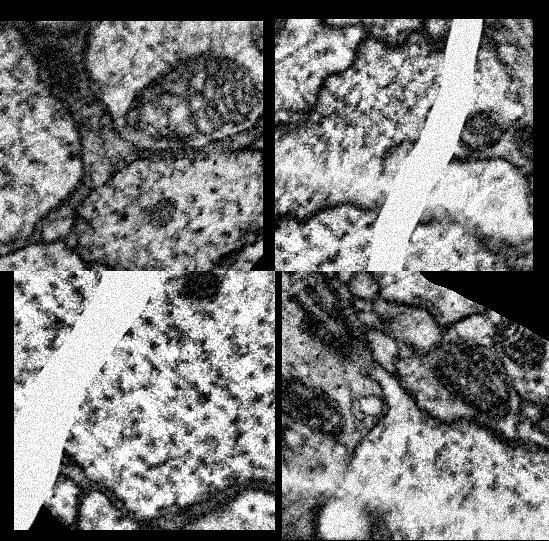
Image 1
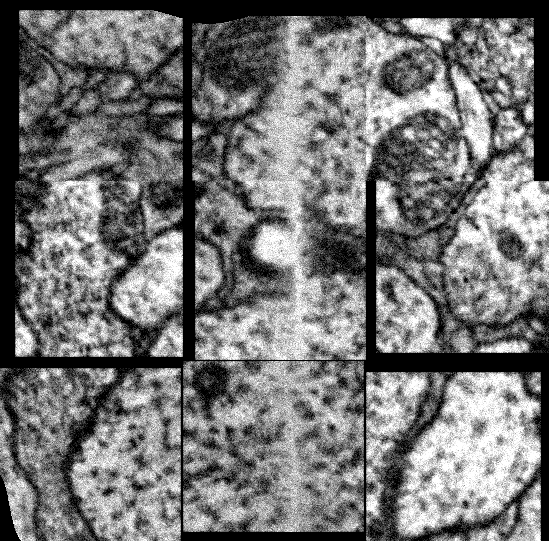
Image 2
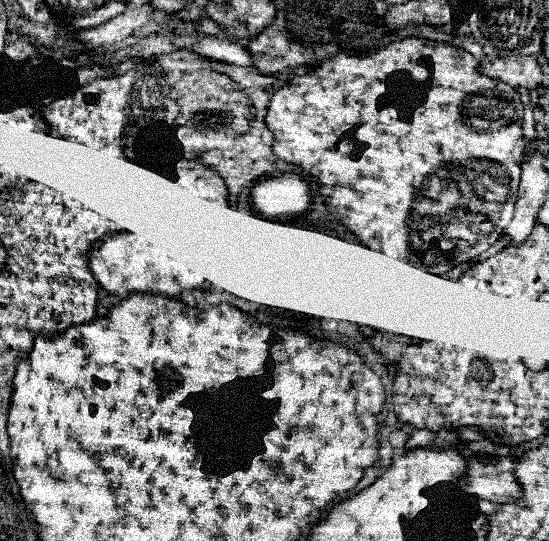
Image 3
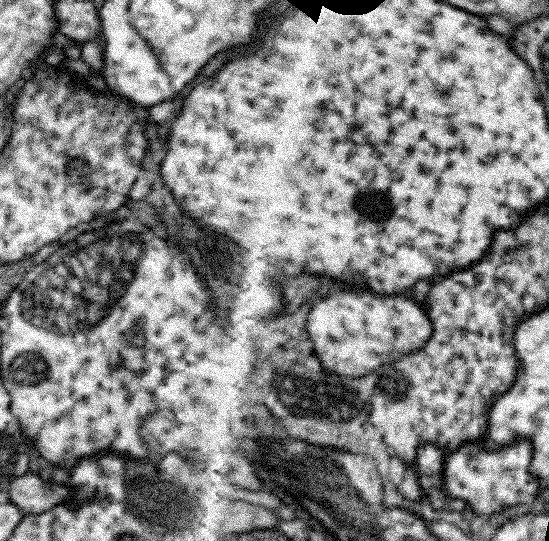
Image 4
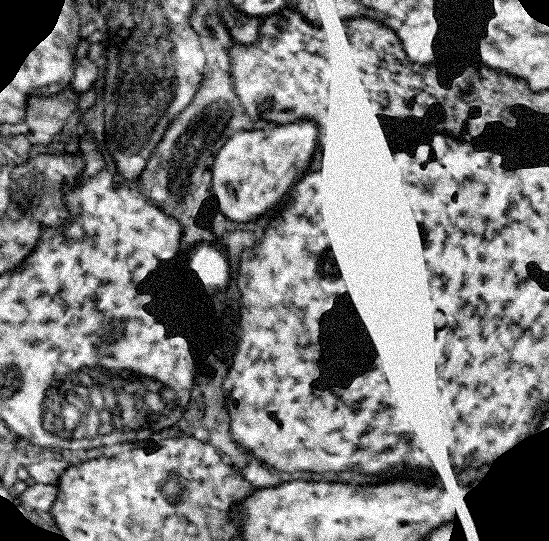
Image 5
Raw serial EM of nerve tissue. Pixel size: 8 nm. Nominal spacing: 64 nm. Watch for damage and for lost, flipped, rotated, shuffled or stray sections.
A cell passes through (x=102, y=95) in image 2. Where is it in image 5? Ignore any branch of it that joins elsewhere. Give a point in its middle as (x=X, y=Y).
(x=86, y=73)

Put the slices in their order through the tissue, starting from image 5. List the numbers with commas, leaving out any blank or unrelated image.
5, 4, 1, 2, 3

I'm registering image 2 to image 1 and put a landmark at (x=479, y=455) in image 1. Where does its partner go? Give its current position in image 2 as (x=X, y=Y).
(x=311, y=70)

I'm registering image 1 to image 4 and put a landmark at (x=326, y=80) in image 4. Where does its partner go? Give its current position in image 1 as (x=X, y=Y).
(x=198, y=417)

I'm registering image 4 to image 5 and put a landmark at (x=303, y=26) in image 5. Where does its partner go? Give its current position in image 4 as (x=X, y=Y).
(x=471, y=417)

